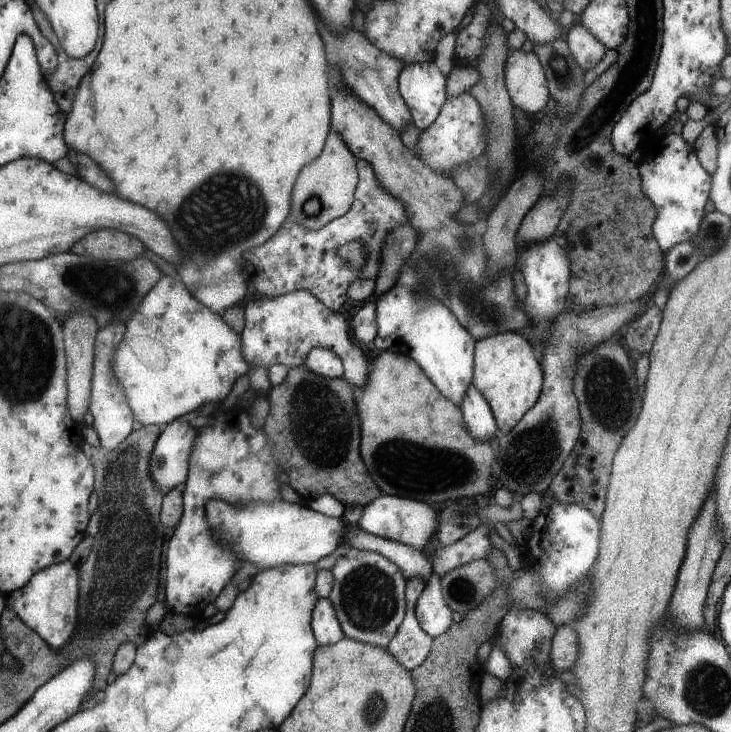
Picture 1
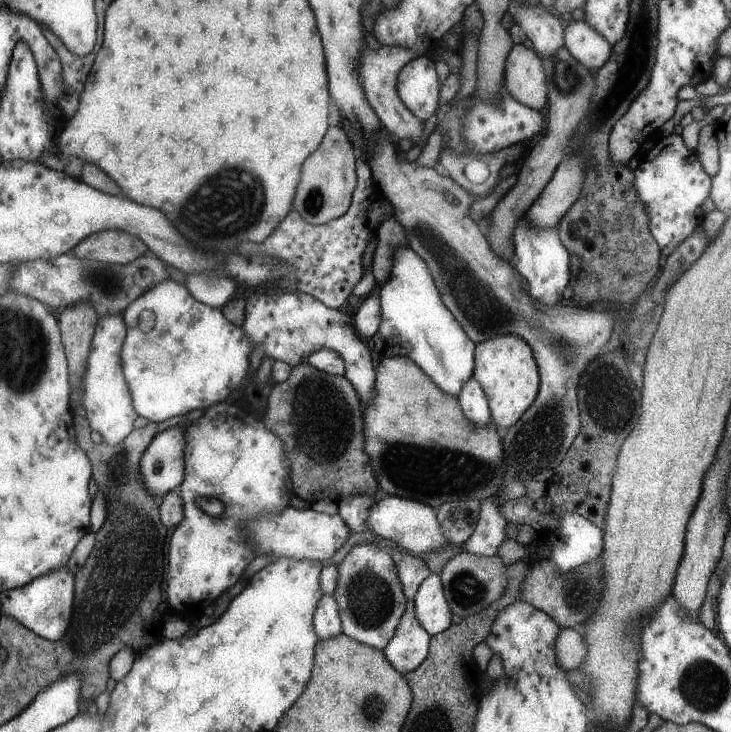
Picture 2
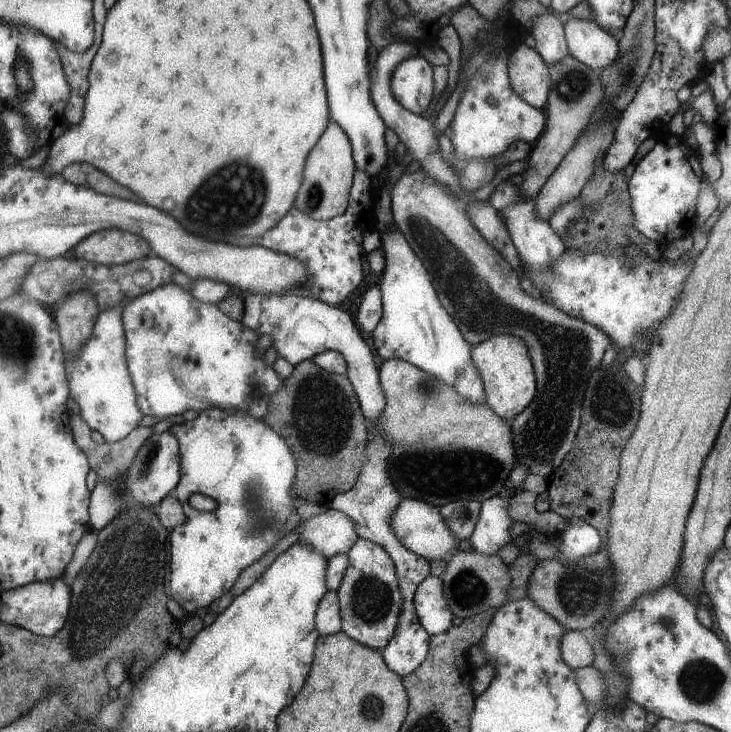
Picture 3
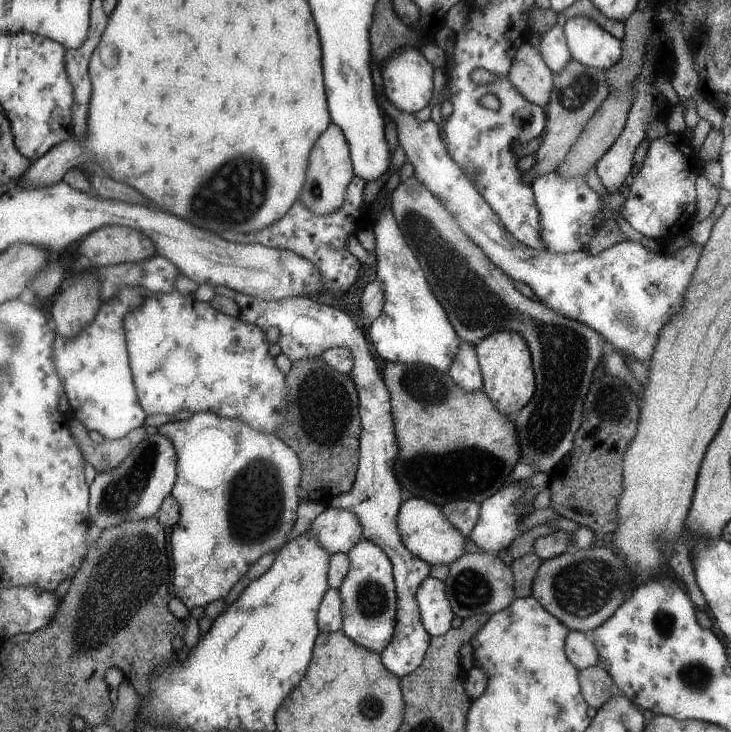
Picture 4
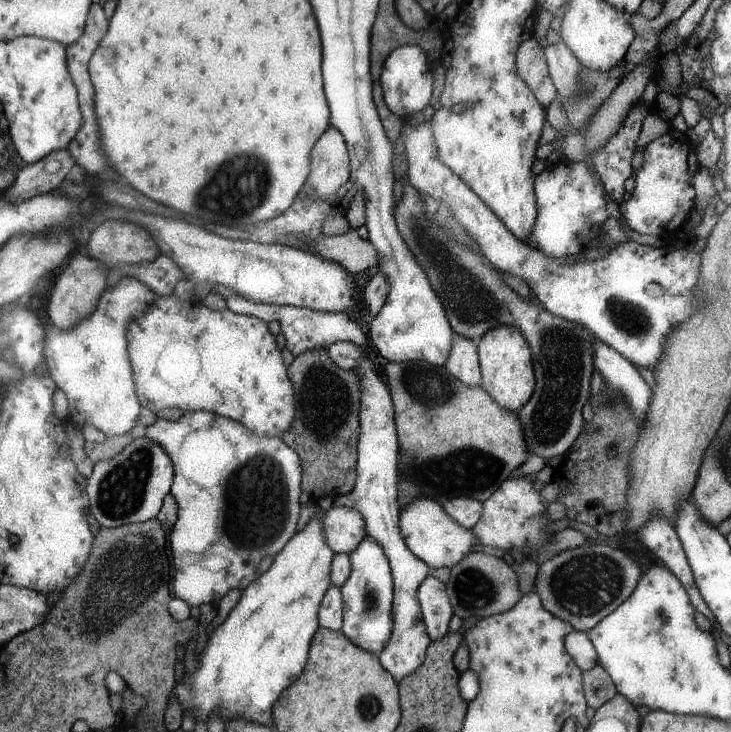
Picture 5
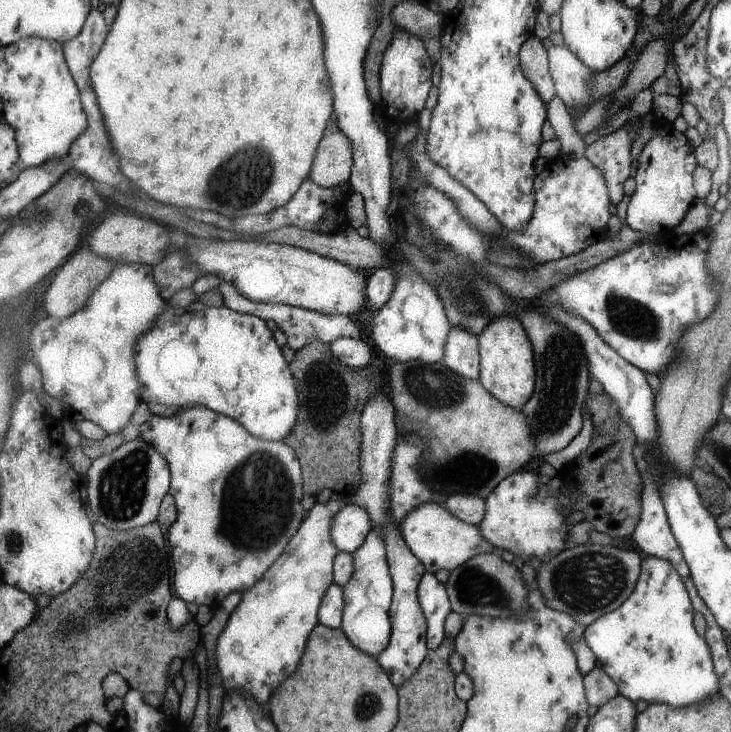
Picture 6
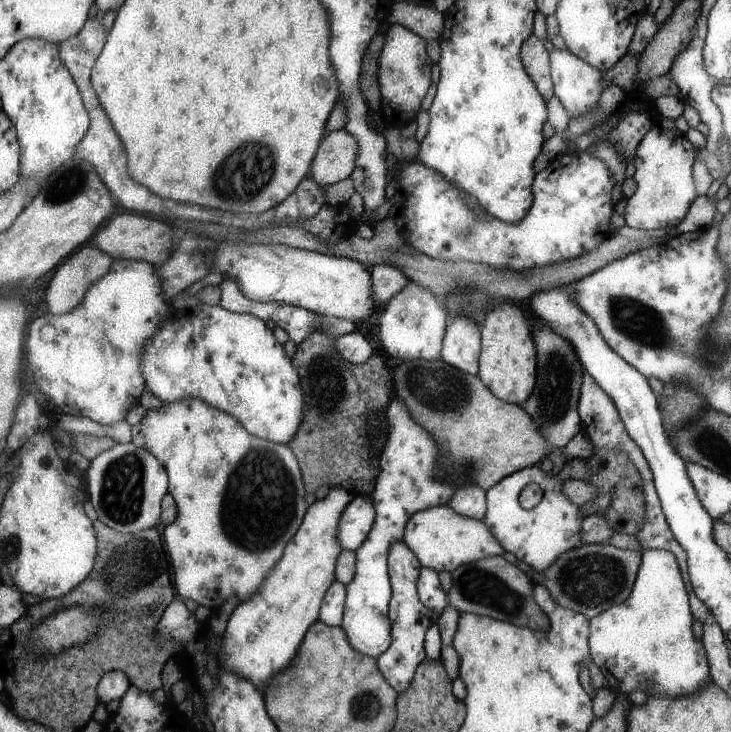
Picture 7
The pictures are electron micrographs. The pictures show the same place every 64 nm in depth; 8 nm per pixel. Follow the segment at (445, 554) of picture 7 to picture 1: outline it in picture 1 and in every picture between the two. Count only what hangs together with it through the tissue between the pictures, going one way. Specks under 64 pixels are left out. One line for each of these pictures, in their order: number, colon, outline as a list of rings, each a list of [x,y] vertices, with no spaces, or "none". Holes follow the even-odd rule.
1: [[[381,494],[363,508],[363,514],[359,518],[359,528],[371,536],[399,542],[399,544],[411,546],[415,550],[423,550],[427,544],[431,544],[435,540],[435,536],[433,536],[437,532],[435,520],[437,518],[435,518],[431,506],[425,502],[415,502],[415,500],[407,500],[407,498],[399,498],[399,496]]]
2: [[[397,496],[377,498],[375,506],[371,506],[371,510],[369,510],[367,526],[371,532],[375,532],[379,538],[383,538],[383,542],[393,542],[403,552],[423,554],[423,552],[433,552],[437,548],[449,546],[439,528],[437,510],[423,502],[415,502],[415,500],[407,500],[407,498],[397,498]]]
3: [[[403,498],[395,512],[389,516],[391,528],[395,538],[401,542],[401,546],[405,546],[407,550],[411,550],[413,554],[429,560],[429,562],[449,562],[459,550],[457,550],[457,538],[451,534],[451,530],[445,526],[445,520],[439,514],[439,508],[423,502],[423,500],[413,500],[413,498]]]
4: [[[405,498],[399,512],[397,512],[397,524],[399,524],[399,538],[403,546],[417,558],[425,560],[429,566],[441,564],[441,566],[451,566],[457,558],[465,554],[465,536],[443,516],[441,508],[425,498]]]
5: [[[415,498],[411,504],[401,508],[399,514],[399,528],[403,542],[407,548],[417,556],[421,562],[429,566],[429,572],[435,568],[453,568],[457,562],[461,562],[465,556],[471,554],[471,548],[477,544],[475,532],[471,528],[459,526],[439,502],[429,498]]]
6: [[[439,502],[421,504],[413,508],[407,516],[401,516],[399,530],[401,530],[401,538],[405,538],[405,544],[411,548],[411,554],[419,558],[419,562],[425,566],[425,572],[431,572],[431,574],[435,574],[437,570],[451,572],[459,564],[471,560],[473,556],[489,554],[493,550],[493,544],[489,544],[481,536],[479,526],[457,520],[457,516],[453,516]]]

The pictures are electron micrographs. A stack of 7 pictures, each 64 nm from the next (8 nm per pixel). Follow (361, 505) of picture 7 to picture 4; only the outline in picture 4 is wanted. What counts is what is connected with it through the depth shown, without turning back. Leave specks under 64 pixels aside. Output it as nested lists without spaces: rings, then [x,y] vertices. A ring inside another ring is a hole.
[[[327,506],[313,522],[307,534],[313,534],[317,542],[333,554],[349,554],[349,550],[363,538],[363,526],[349,510]]]

